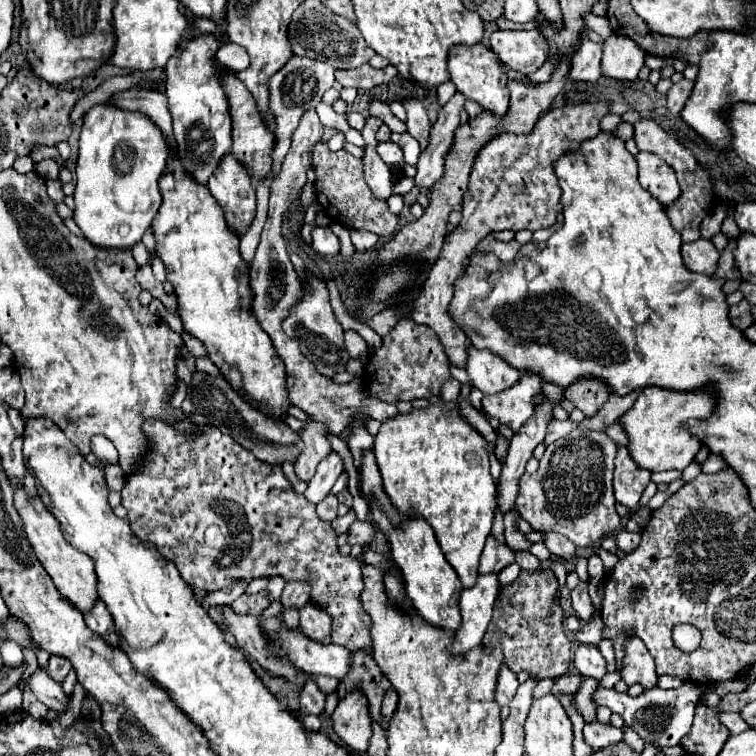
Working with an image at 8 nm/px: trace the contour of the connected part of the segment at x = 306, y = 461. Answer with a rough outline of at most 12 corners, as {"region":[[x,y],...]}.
{"region":[[308,419],[298,435],[304,449],[294,463],[302,481],[332,453],[326,423]]}

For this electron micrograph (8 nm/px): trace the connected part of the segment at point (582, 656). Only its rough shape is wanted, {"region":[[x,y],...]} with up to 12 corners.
{"region":[[580,643],[574,665],[580,675],[602,679],[606,661],[596,645]]}

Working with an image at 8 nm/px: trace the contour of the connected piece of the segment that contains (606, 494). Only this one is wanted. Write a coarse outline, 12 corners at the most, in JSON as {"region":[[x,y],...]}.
{"region":[[574,429],[520,477],[534,531],[590,547],[618,531],[616,443]]}

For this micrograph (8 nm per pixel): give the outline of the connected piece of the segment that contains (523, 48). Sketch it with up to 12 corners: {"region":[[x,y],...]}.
{"region":[[494,31],[500,61],[526,75],[546,61],[540,31]]}

